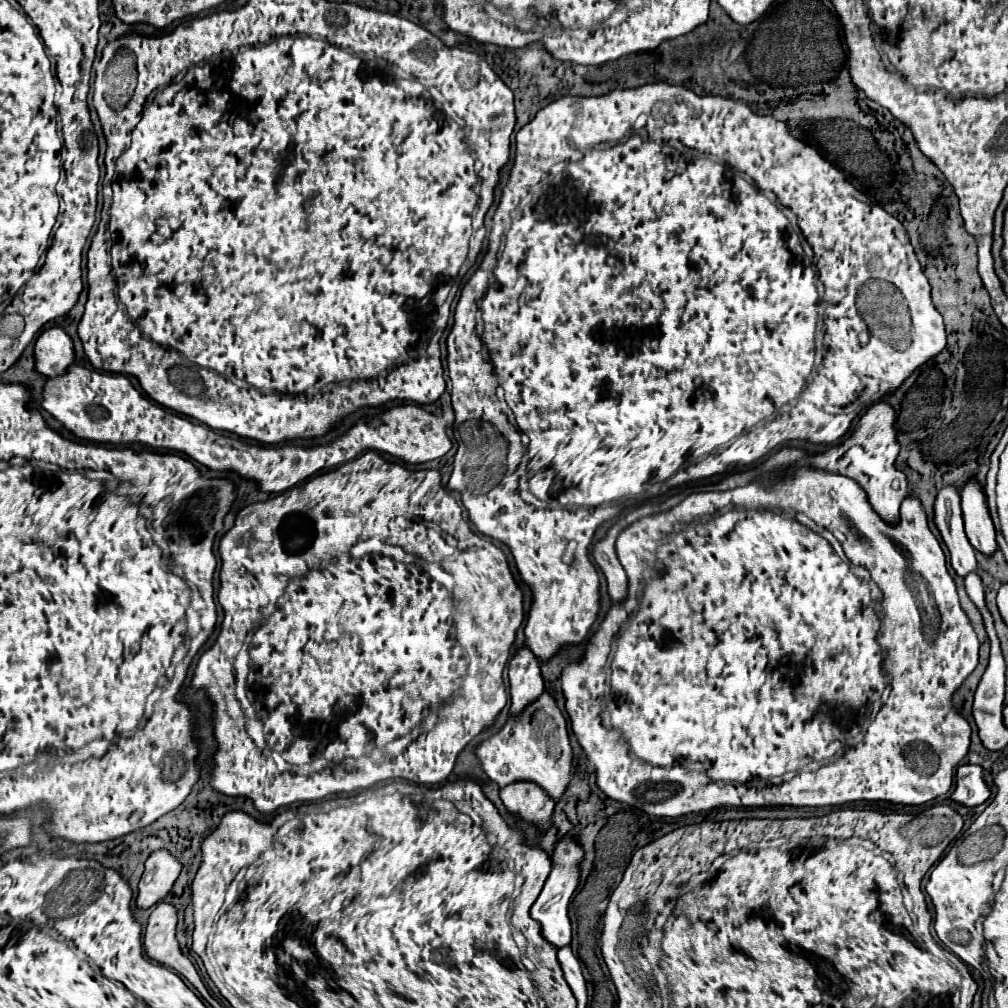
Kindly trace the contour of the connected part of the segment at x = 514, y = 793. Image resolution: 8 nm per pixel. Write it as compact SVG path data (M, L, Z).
M516 781L500 789L500 799L508 807L510 813L518 813L526 821L538 823L542 831L550 827L550 815L554 809L554 801L550 795L532 781Z

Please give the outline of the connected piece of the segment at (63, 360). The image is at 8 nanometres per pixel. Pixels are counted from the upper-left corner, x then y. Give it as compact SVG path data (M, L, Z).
M52 327L46 329L38 339L36 339L36 371L48 377L64 375L70 365L76 361L74 353L74 343L66 335L64 329Z

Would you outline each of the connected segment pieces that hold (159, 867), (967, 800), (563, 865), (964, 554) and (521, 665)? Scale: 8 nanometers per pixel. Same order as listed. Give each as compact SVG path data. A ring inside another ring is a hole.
M158 849L146 859L146 871L138 883L136 905L148 909L162 901L176 877L180 875L180 861L168 849Z
M960 765L956 771L956 789L952 799L966 807L976 807L990 797L990 789L984 781L984 769L980 765Z
M564 835L556 841L554 849L552 849L552 857L550 857L550 873L548 879L544 883L542 893L538 895L536 903L530 909L532 919L536 919L542 925L542 935L556 945L558 949L570 943L572 937L572 929L570 929L570 919L568 919L568 905L574 897L574 891L578 887L578 879L580 879L580 863L584 859L584 849L578 843L578 839Z
M946 485L938 491L934 501L934 525L950 551L950 563L954 571L960 577L966 577L972 569L976 569L976 557L964 533L960 495L954 485Z
M524 645L516 651L508 665L510 677L510 713L520 713L524 705L532 703L542 691L544 681L538 657Z

